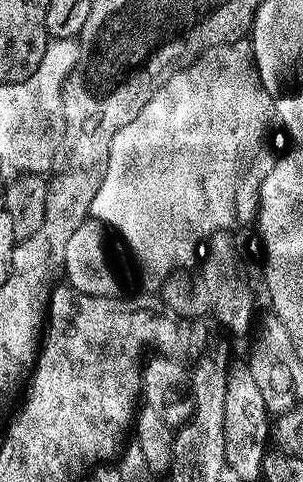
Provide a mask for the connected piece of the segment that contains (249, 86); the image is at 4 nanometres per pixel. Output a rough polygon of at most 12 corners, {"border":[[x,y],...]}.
{"border":[[249,40],[116,131],[93,220],[144,280],[255,220],[274,101]]}

